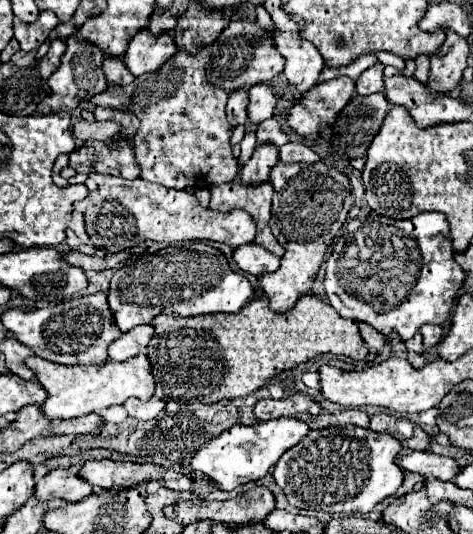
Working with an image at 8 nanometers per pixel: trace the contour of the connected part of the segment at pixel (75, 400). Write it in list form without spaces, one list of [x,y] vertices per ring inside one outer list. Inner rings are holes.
[[[138,354],[124,362],[104,362],[98,366],[62,366],[38,356],[30,356],[26,360],[26,366],[36,372],[38,382],[48,390],[48,400],[42,404],[42,408],[44,414],[52,420],[78,418],[92,412],[100,412],[114,404],[124,404],[132,396],[140,400],[150,400],[156,388],[152,366],[146,354]]]

